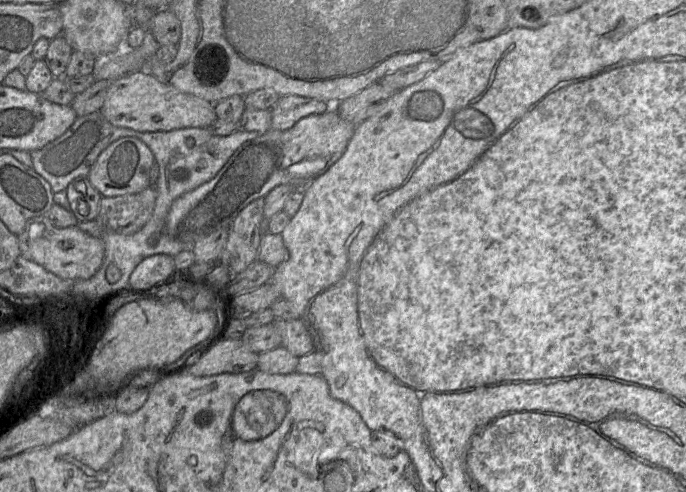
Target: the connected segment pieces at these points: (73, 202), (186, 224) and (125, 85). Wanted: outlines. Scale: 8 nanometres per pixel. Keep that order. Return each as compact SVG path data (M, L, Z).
M77 177L66 188L70 211L78 222L94 220L99 212L101 194L87 177Z
M330 106L325 113L300 119L288 130L270 128L256 138L244 142L215 177L173 201L165 222L167 234L183 243L184 250L193 250L194 244L199 239L219 229L230 228L242 209L252 201L265 197L274 187L280 184L291 184L296 190L305 191L316 178L324 174L342 156L356 127L342 119L336 109L331 107L334 106Z
M146 70L134 71L111 82L100 113L114 126L140 132L210 127L218 118L215 104L163 84Z

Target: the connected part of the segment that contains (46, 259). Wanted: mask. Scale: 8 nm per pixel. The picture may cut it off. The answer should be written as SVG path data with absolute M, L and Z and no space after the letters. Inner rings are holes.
M46 216L29 219L17 236L21 256L37 263L63 280L86 280L95 275L102 265L104 242L90 236L77 226L55 228Z

